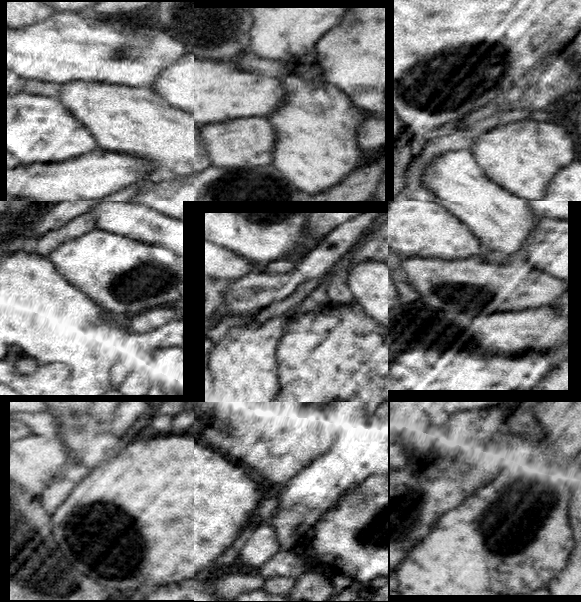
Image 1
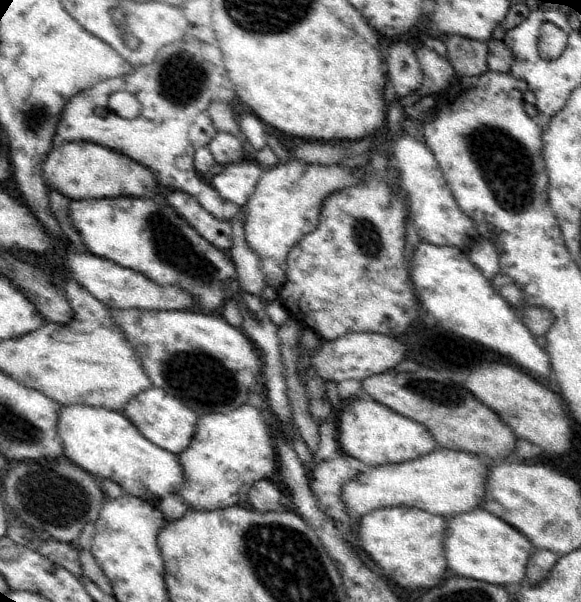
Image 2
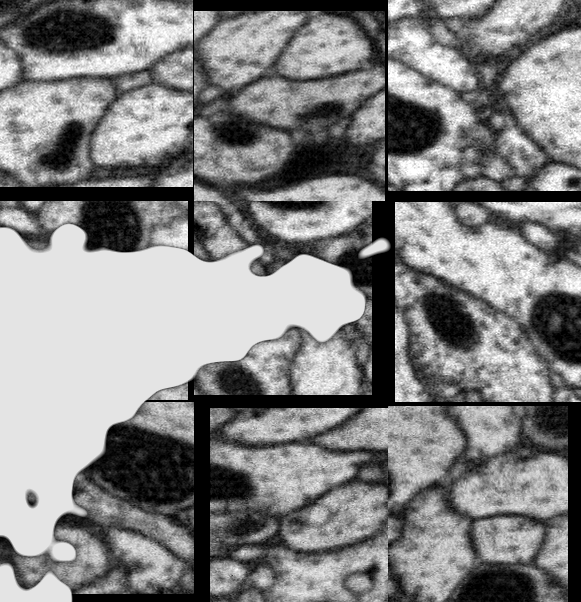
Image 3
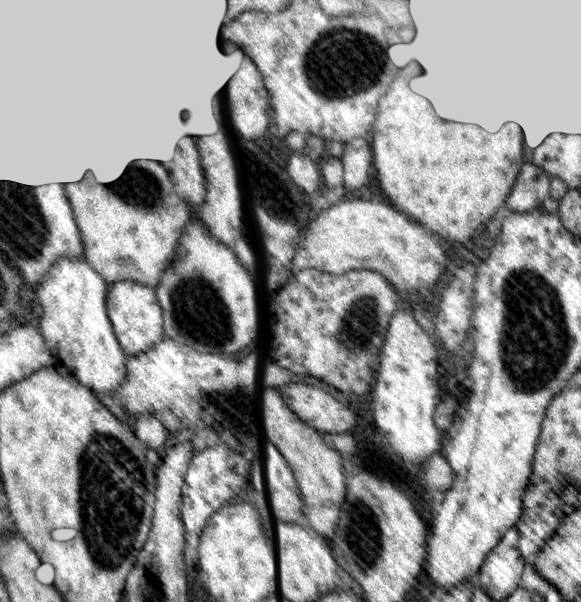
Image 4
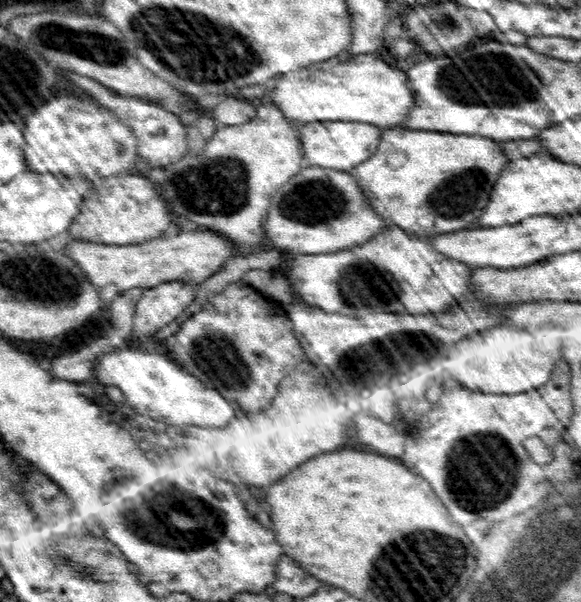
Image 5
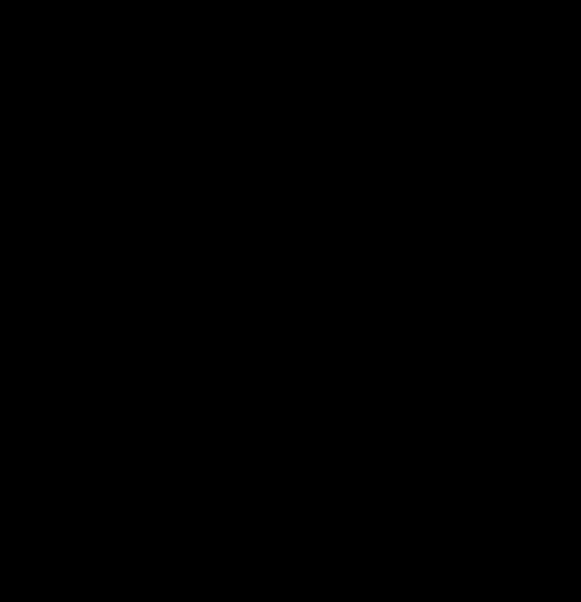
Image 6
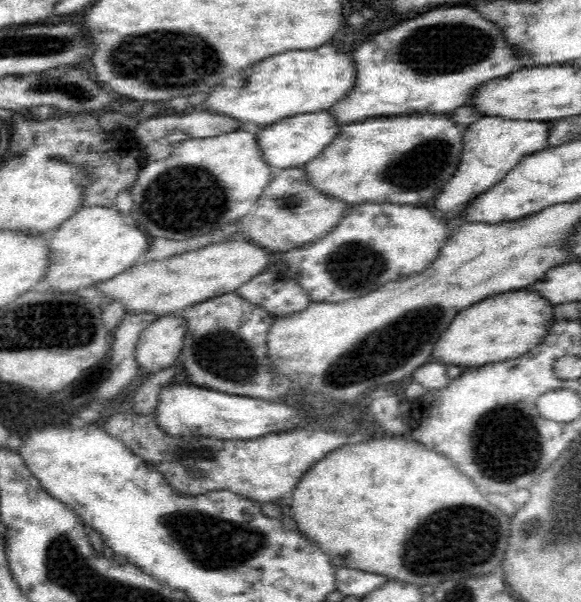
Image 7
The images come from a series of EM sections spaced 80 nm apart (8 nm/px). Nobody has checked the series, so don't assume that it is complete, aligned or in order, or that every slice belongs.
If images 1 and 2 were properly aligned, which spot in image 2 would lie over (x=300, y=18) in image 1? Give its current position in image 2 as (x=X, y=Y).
(x=138, y=551)

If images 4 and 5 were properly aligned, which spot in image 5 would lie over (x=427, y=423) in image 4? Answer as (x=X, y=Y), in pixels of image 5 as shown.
(x=112, y=383)

